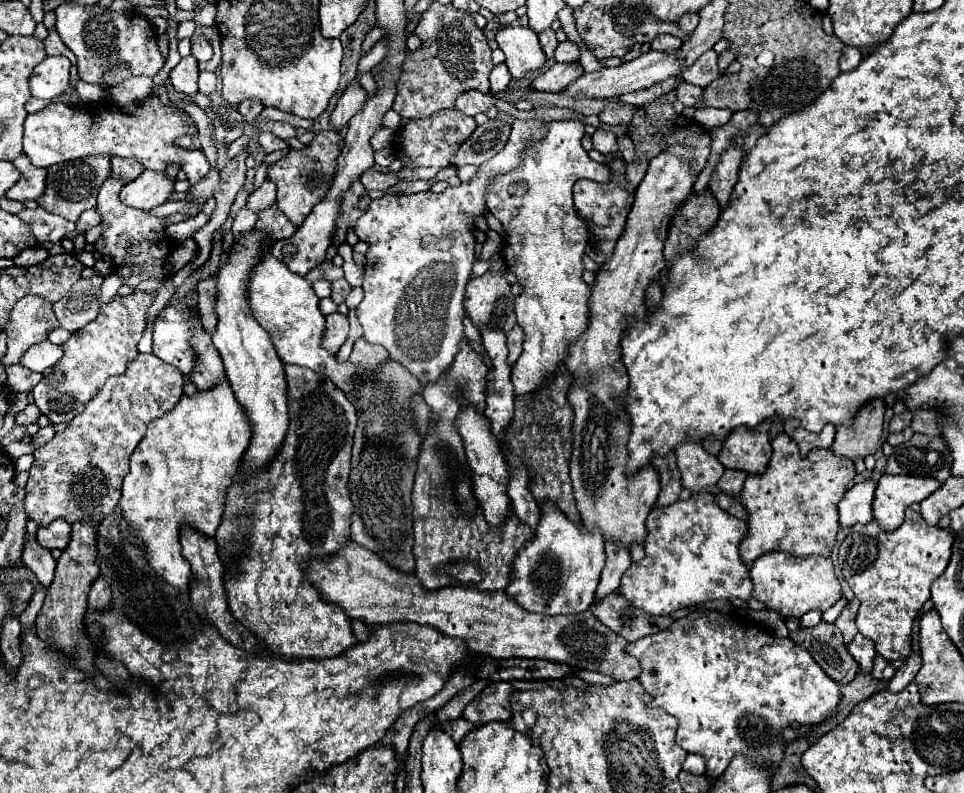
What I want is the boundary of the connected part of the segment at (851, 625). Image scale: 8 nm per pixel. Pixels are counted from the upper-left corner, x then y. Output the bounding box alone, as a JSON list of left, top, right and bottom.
[834,598,858,644]

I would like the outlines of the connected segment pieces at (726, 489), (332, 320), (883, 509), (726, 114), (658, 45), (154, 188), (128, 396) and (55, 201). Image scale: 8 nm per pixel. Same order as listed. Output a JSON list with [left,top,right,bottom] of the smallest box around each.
[[718,468,748,496],[324,312,348,354],[874,474,942,530],[694,108,732,130],[650,34,682,52],[120,170,174,210],[24,354,182,526],[38,156,110,222]]

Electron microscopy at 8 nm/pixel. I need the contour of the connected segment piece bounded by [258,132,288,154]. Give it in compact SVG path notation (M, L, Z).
M264 132L262 136L258 136L258 142L260 142L260 146L264 148L266 154L270 154L270 152L274 152L274 150L282 150L282 148L288 146L286 140L280 140L280 138L276 138L274 134L270 134L270 132Z

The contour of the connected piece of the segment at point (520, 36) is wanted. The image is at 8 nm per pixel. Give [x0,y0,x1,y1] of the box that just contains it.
[496,26,546,80]

